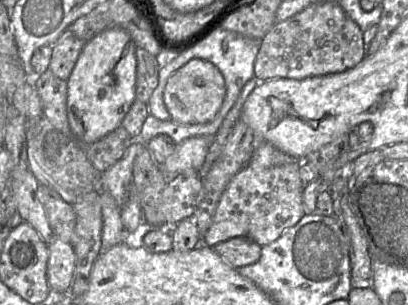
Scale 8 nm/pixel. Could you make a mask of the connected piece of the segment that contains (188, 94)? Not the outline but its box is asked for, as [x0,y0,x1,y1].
[163,59,226,125]

